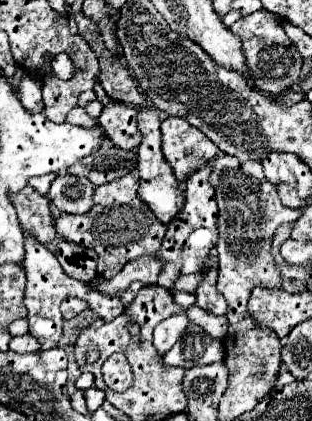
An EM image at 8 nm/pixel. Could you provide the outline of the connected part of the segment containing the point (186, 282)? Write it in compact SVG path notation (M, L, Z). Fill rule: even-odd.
M194 273L194 275L182 275L182 277L176 281L176 285L172 287L172 291L174 291L174 289L196 291L196 287L198 287L198 283L200 283L200 277L202 277L202 273Z

